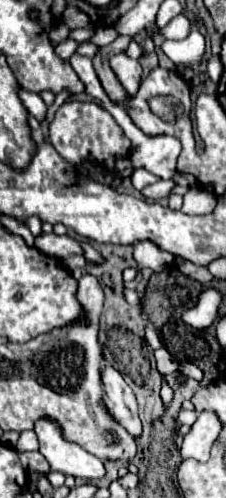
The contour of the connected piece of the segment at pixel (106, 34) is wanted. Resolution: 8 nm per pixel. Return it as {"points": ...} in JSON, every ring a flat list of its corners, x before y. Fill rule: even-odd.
{"points":[[98,27,96,35,90,41,96,43,96,45,100,45,100,47,104,47,104,45,110,45,116,37,118,37,118,33,116,33,114,27]]}

